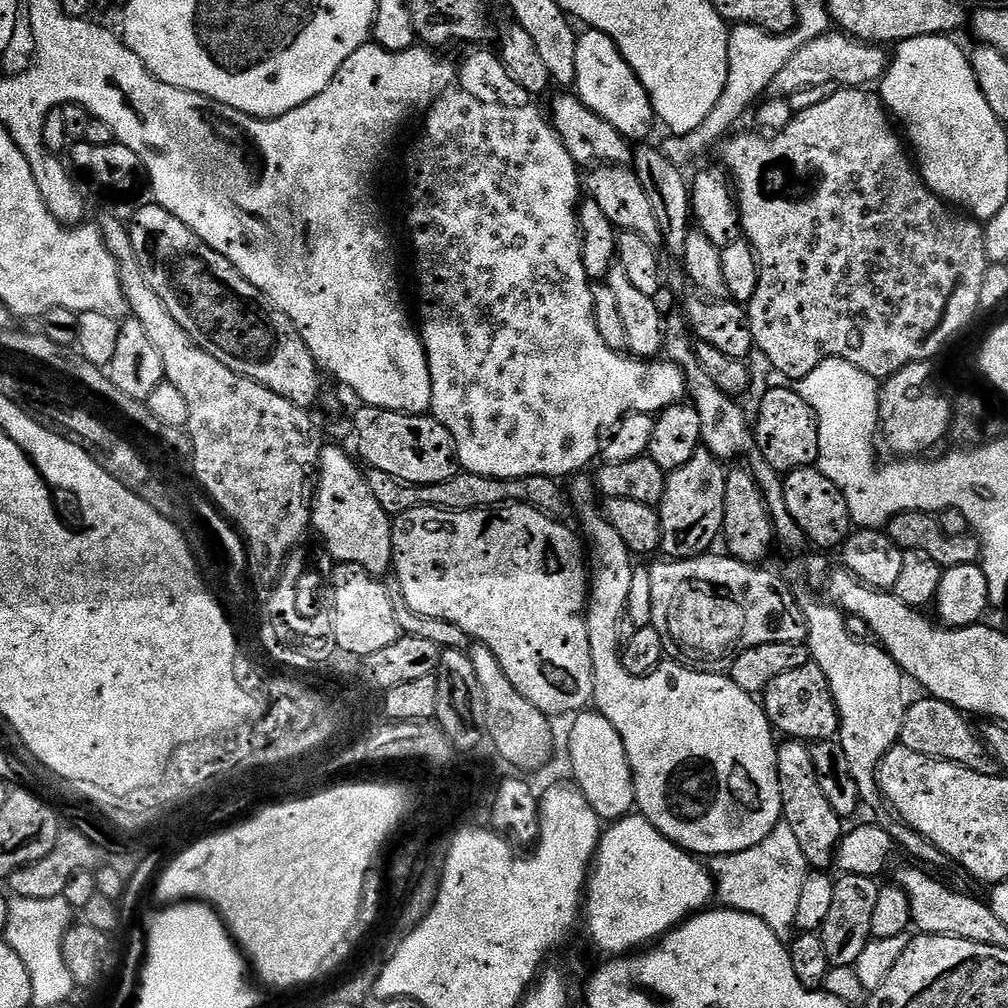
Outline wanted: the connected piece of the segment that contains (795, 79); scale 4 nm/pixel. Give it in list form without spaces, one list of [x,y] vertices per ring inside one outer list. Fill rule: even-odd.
[[[832,30],[826,36],[814,38],[814,42],[806,42],[806,46],[802,46],[798,54],[794,54],[794,58],[790,58],[790,62],[786,62],[778,74],[774,74],[770,92],[774,96],[792,98],[795,92],[804,92],[807,88],[824,88],[827,84],[836,84],[832,86],[840,88],[872,86],[884,75],[889,61],[889,53],[883,47],[865,44],[863,40]]]

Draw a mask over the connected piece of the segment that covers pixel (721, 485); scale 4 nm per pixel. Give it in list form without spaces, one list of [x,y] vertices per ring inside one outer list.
[[[701,450],[678,470],[667,473],[664,493],[658,505],[662,538],[660,552],[669,560],[685,560],[705,555],[712,543],[721,539],[726,510],[725,465],[714,454]]]

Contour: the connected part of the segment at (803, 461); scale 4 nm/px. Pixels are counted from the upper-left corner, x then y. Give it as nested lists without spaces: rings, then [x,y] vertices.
[[[795,387],[772,388],[760,400],[754,412],[754,435],[756,448],[770,462],[770,466],[781,474],[799,468],[810,468],[818,459],[818,422],[814,410],[796,392]]]

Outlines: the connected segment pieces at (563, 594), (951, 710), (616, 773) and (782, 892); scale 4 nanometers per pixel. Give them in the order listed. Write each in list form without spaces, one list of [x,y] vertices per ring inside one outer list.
[[[510,504],[499,508],[489,508],[479,512],[447,512],[445,508],[415,508],[414,510],[406,510],[406,514],[395,517],[392,521],[392,566],[391,571],[396,572],[396,580],[398,590],[404,595],[406,606],[414,614],[422,614],[426,618],[438,618],[450,622],[454,626],[460,627],[463,632],[468,635],[469,641],[486,646],[490,650],[490,654],[494,654],[494,658],[498,658],[498,662],[502,665],[502,670],[506,670],[506,678],[510,682],[514,682],[514,690],[518,690],[518,694],[522,694],[522,698],[526,698],[534,706],[538,706],[538,710],[542,710],[544,715],[549,718],[557,718],[556,716],[564,716],[567,712],[571,714],[579,713],[581,710],[587,709],[593,703],[592,691],[594,690],[594,670],[590,662],[590,638],[586,634],[586,622],[584,621],[584,609],[588,599],[588,577],[590,575],[586,567],[586,552],[582,547],[582,540],[579,535],[576,536],[568,529],[567,523],[554,520],[544,512],[539,512],[537,508],[531,508],[529,504]]]
[[[925,695],[924,700],[912,700],[906,710],[906,718],[902,722],[900,742],[906,750],[915,750],[918,754],[926,754],[930,758],[949,760],[961,764],[964,768],[974,770],[978,774],[1001,775],[1000,764],[984,745],[981,733],[968,725],[969,717],[946,702]]]
[[[584,710],[575,717],[568,732],[568,764],[572,767],[575,787],[590,802],[594,814],[604,822],[615,822],[633,811],[636,791],[632,771],[626,758],[626,746],[604,715]]]
[[[776,824],[774,830],[770,830],[770,834],[766,834],[758,846],[750,846],[750,850],[711,857],[710,871],[715,899],[723,907],[754,914],[754,918],[762,918],[762,922],[774,930],[778,939],[789,939],[796,928],[802,882],[806,882],[810,869],[798,837],[788,824]]]

